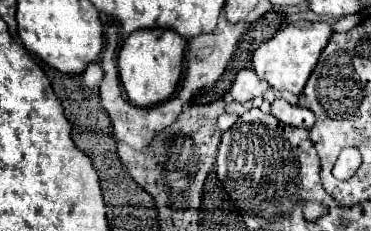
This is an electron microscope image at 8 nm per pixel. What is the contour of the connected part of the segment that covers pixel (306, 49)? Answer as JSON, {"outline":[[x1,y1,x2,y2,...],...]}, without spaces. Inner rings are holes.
{"outline":[[294,21,290,25,286,25,284,29,276,31,276,35,262,43,254,55,252,55,252,69,256,71,256,75,264,81,270,83,270,87,282,91,290,91,294,95,300,95,312,69,316,67,316,61,320,57,320,53,324,51,324,45,328,43,330,35,334,33,332,25,326,21,320,23,312,23,312,21]]}

